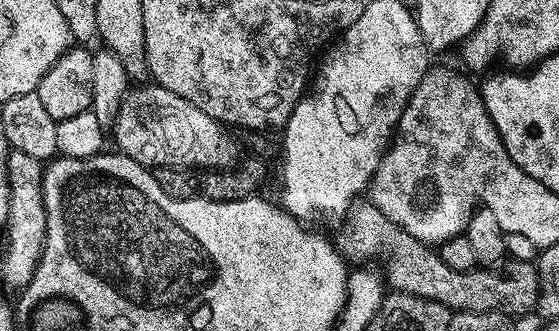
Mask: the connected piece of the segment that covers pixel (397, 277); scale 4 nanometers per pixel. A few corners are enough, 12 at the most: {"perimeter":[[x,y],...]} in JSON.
{"perimeter":[[355,202],[349,262],[377,253],[395,292],[461,313],[536,309],[531,261],[456,271],[433,246]]}

